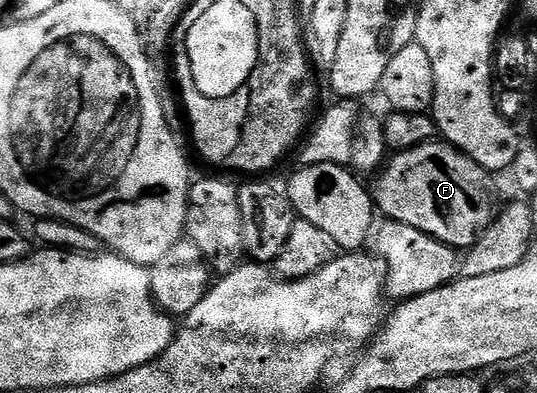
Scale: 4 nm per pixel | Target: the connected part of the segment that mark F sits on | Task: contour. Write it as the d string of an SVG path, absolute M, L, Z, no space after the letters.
M446 143L435 144L418 145L416 149L396 152L392 156L395 158L392 161L390 158L386 162L385 168L382 170L383 177L374 178L376 181L375 189L373 188L373 201L378 212L384 218L400 221L409 227L417 227L417 231L425 231L430 237L435 237L441 243L451 245L460 251L467 251L481 239L483 233L497 216L495 197L491 194L492 174L475 161L470 161L458 149Z

